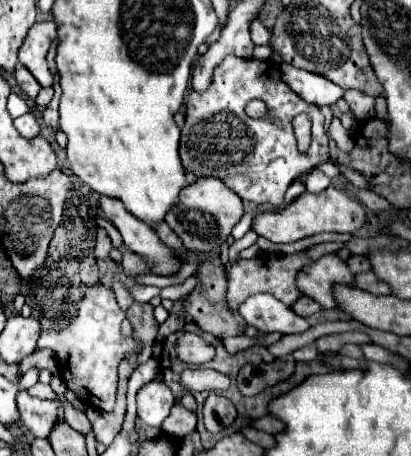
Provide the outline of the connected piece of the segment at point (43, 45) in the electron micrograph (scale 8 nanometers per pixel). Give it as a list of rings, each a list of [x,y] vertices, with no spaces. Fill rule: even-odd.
[[[41,21],[35,23],[21,49],[19,49],[19,61],[25,63],[25,67],[33,73],[33,77],[39,81],[41,87],[53,85],[53,75],[45,63],[45,55],[49,51],[49,45],[55,39],[55,23],[53,21]]]

